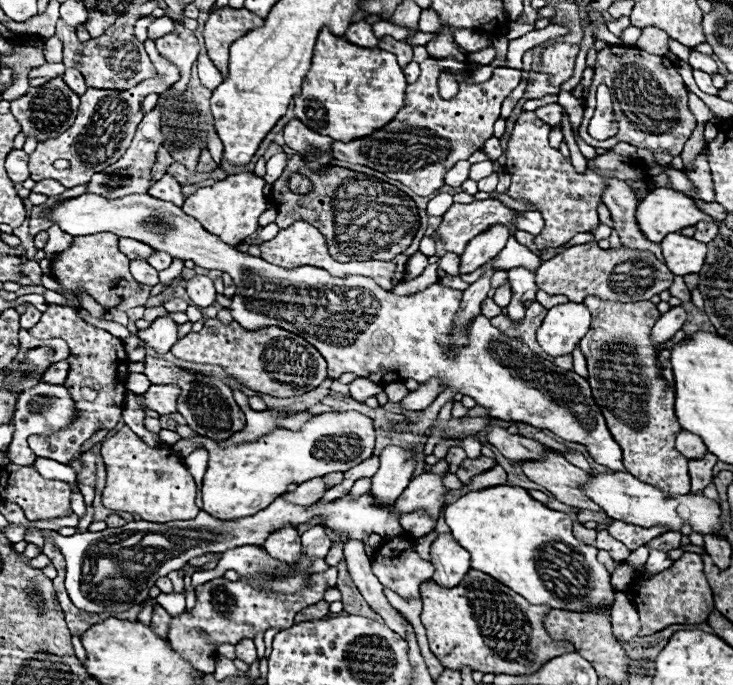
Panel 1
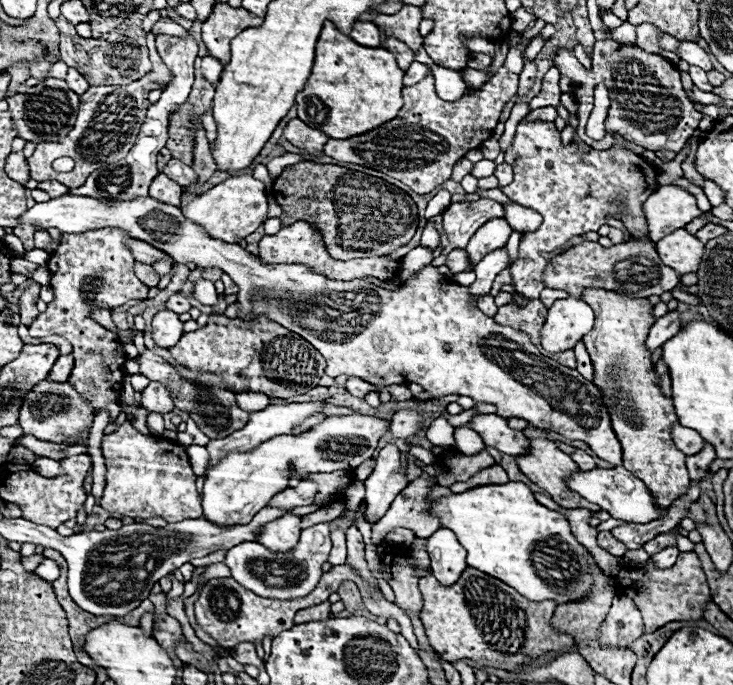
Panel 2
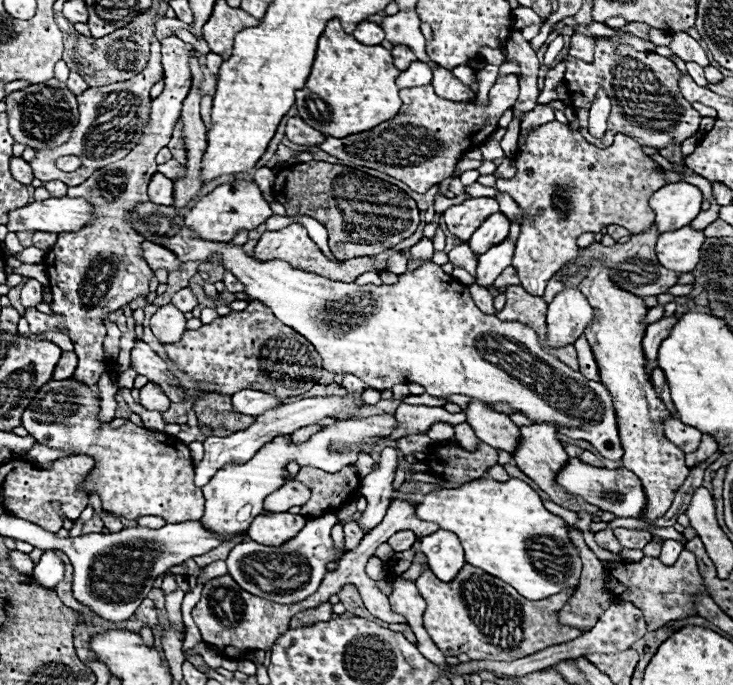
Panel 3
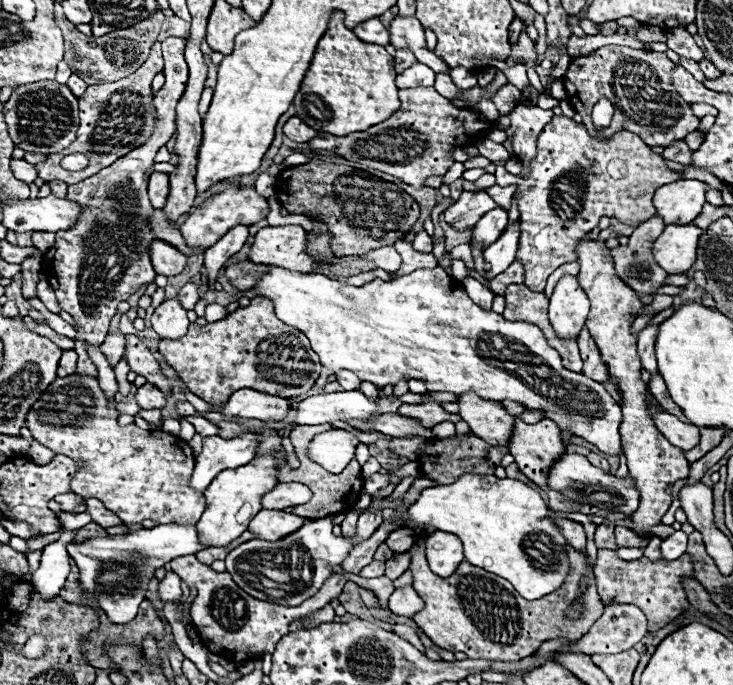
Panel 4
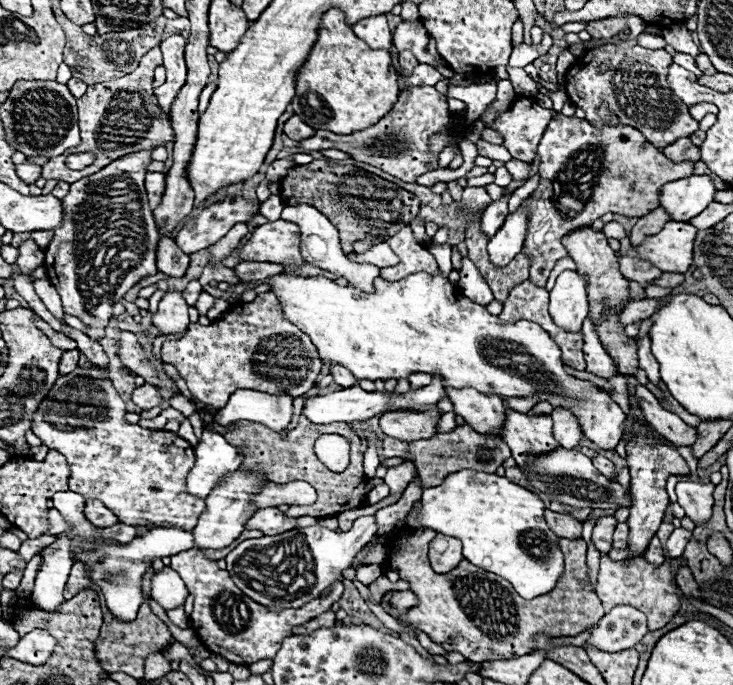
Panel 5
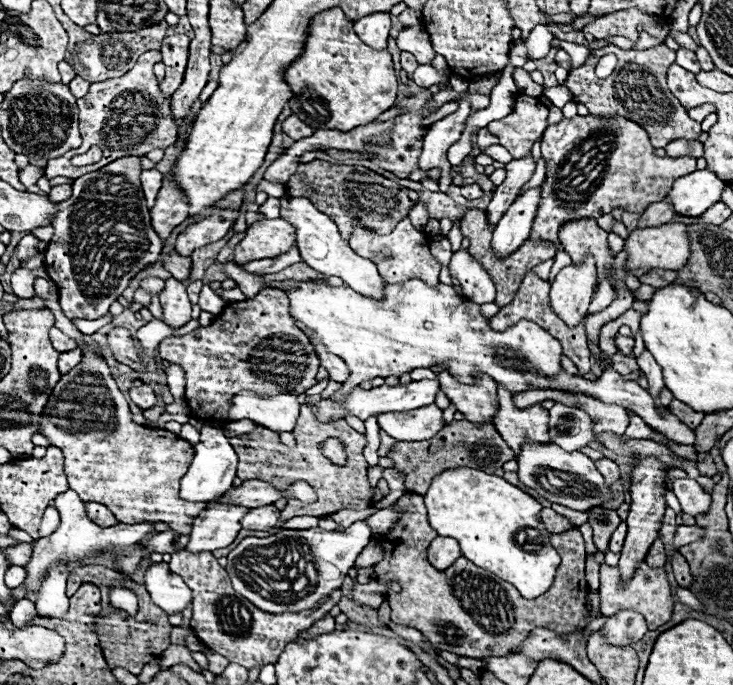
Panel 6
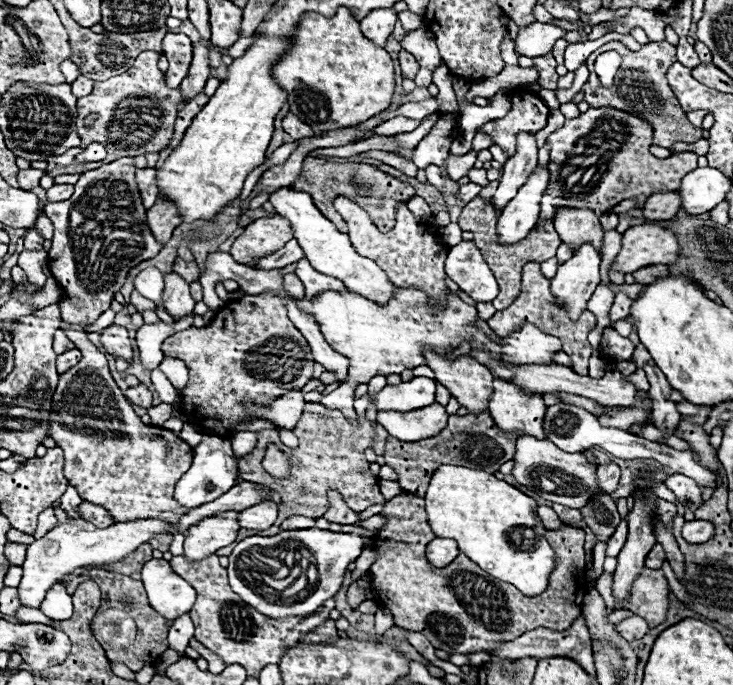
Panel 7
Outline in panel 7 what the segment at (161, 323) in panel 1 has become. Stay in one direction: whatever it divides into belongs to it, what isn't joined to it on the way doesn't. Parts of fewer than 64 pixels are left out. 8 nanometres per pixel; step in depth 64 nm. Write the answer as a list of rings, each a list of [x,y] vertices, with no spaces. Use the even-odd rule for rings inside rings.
[[[168,272],[164,276],[164,282],[166,282],[164,296],[162,296],[164,306],[174,320],[180,320],[182,316],[190,314],[194,310],[194,304],[196,304],[192,294],[190,294],[188,282],[182,276],[178,276],[176,272]]]

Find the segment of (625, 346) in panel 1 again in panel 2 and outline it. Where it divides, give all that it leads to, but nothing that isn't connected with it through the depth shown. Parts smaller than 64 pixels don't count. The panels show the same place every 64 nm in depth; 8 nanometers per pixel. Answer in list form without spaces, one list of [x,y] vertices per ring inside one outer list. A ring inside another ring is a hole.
[[[584,288],[582,292],[582,300],[586,300],[594,314],[596,314],[596,322],[594,328],[582,338],[586,344],[586,350],[592,358],[594,364],[594,384],[598,384],[598,388],[602,388],[610,418],[612,418],[612,426],[614,432],[622,444],[624,450],[624,468],[630,470],[634,476],[638,476],[642,482],[648,484],[656,504],[660,510],[666,510],[680,494],[684,494],[686,486],[690,484],[690,476],[686,470],[686,456],[674,448],[674,442],[670,440],[670,428],[674,422],[678,422],[672,400],[664,398],[660,386],[658,386],[658,378],[654,374],[654,366],[650,360],[650,352],[646,352],[646,332],[650,330],[650,324],[654,322],[652,318],[652,304],[648,304],[646,298],[628,298],[624,294],[618,292],[610,292],[604,288]]]

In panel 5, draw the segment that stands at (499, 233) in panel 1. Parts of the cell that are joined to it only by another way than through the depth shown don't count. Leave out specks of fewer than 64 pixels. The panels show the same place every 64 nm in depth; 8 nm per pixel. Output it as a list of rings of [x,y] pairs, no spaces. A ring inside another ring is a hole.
[[[510,192],[504,194],[500,200],[488,204],[488,208],[482,212],[482,230],[488,238],[494,236],[494,232],[502,226],[502,220],[508,214],[508,200],[510,200]]]

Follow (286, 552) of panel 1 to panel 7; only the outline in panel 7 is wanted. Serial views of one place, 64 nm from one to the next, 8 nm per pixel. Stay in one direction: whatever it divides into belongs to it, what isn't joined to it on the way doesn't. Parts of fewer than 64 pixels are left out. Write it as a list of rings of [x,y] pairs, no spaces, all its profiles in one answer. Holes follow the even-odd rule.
[[[272,500],[254,504],[238,514],[238,524],[248,530],[266,530],[276,522],[278,516],[278,506]]]

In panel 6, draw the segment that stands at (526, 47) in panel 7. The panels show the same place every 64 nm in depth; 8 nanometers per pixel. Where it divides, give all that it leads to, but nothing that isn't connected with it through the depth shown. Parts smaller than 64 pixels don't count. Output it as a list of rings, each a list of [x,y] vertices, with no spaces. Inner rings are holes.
[[[538,24],[538,26],[532,28],[528,38],[522,40],[522,42],[524,42],[526,50],[528,50],[528,56],[532,60],[538,60],[538,58],[544,58],[548,54],[548,50],[552,48],[554,38],[556,36],[550,32],[550,28],[546,24]]]

